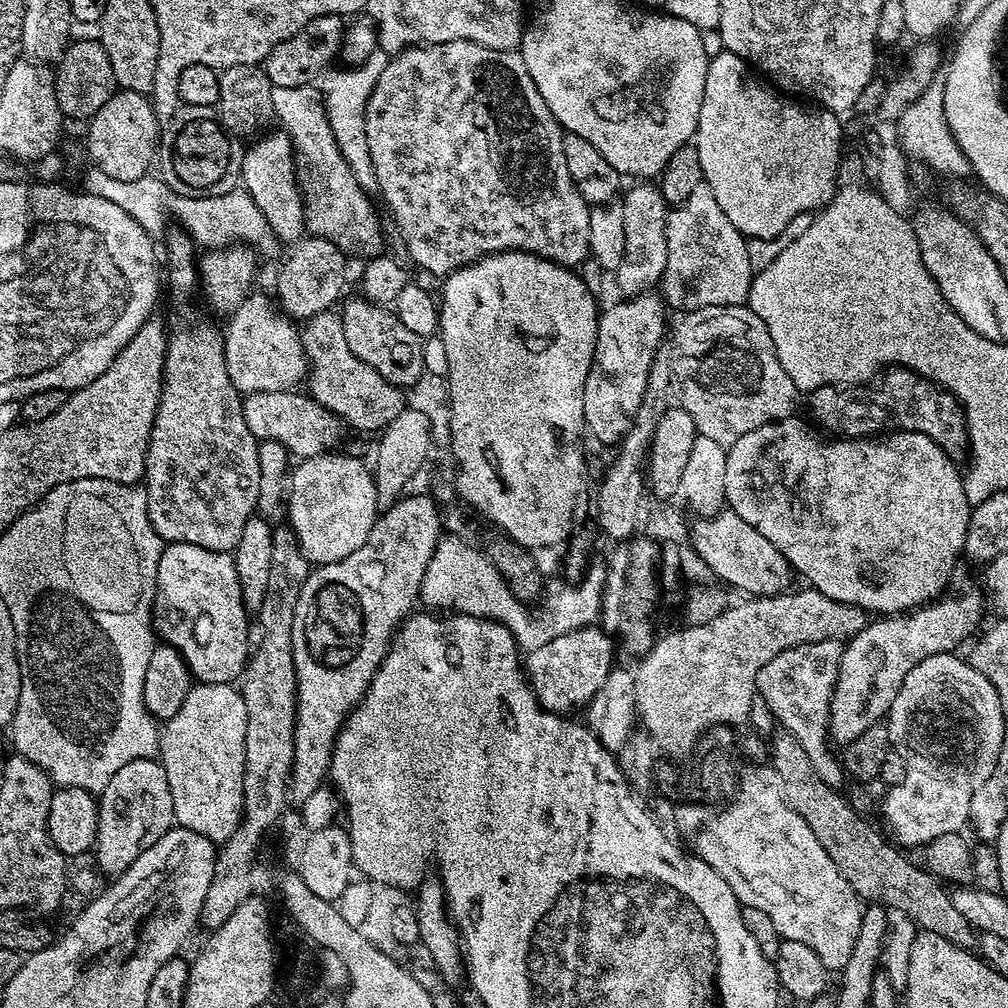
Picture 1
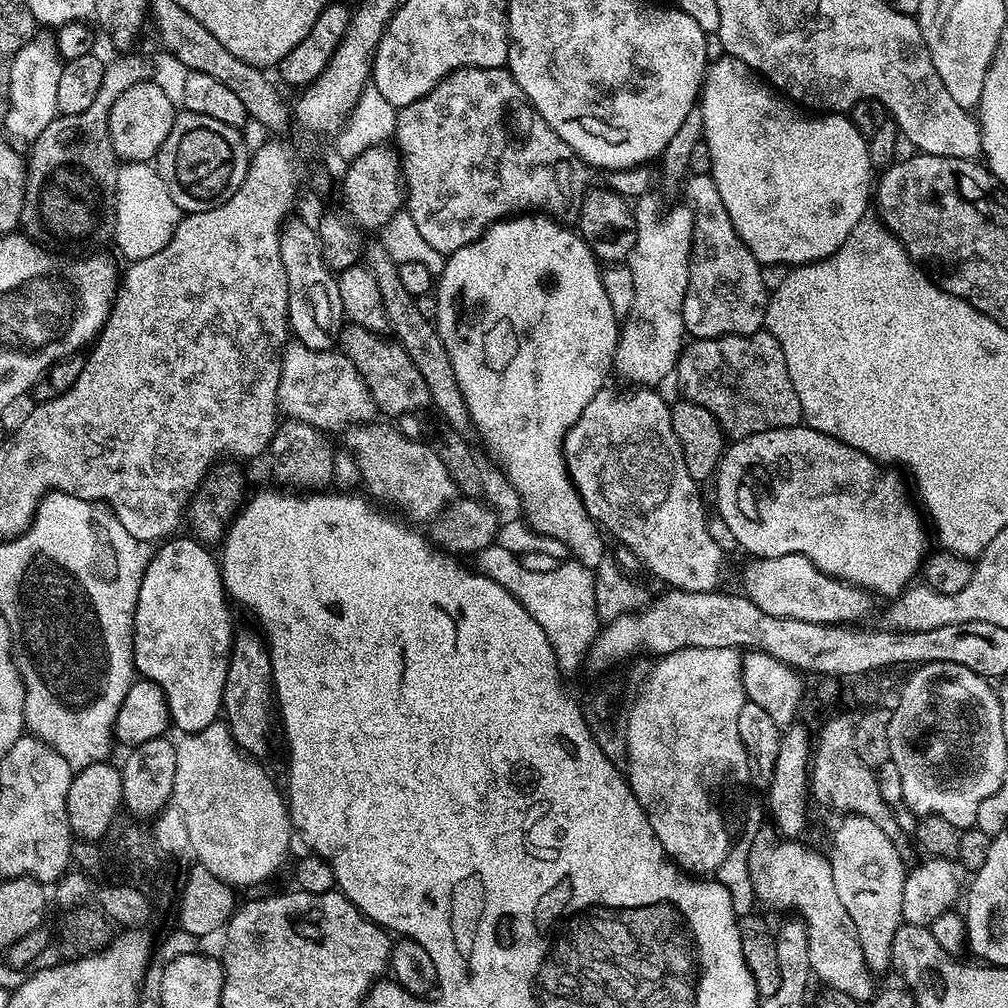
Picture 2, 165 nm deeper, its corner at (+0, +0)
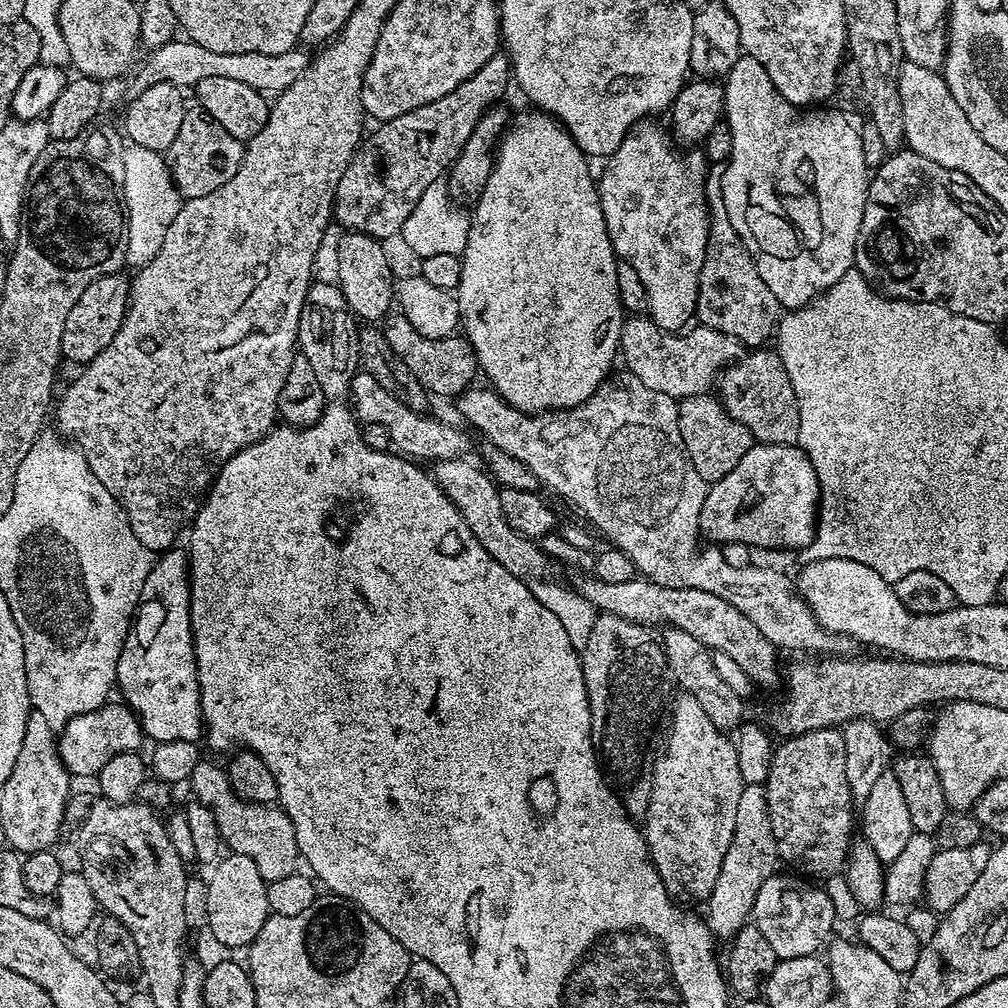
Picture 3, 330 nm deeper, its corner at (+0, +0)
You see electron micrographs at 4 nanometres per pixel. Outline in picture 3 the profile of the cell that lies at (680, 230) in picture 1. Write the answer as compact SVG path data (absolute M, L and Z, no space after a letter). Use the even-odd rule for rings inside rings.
M709 167L708 177L704 183L704 197L708 203L708 241L698 286L695 319L703 327L730 334L730 338L739 340L749 349L756 350L767 345L764 344L767 340L769 343L773 339L782 309L778 298L770 294L770 286L762 282L762 274L758 274L754 258L750 258L746 246L742 246L738 230L734 230L734 225L730 223L726 206L722 202L720 174L719 167Z

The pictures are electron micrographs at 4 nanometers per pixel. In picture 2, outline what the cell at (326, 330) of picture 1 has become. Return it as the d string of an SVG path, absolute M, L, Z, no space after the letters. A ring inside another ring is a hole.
M348 322L340 330L338 348L346 358L350 358L383 415L385 412L388 416L404 416L407 412L420 412L431 405L430 390L422 374L418 374L418 366L410 362L410 354L406 354L395 339Z

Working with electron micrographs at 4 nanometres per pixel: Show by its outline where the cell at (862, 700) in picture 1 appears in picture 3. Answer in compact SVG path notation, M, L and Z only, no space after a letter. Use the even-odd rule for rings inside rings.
M745 784L742 798L738 798L738 818L734 818L734 838L730 842L730 850L726 850L726 858L722 858L722 870L718 870L718 882L714 882L714 890L706 901L708 928L712 931L713 937L720 942L731 941L732 937L738 934L740 927L749 923L752 907L758 898L758 890L762 890L762 882L766 882L766 878L777 875L776 864L781 863L764 790L764 784Z

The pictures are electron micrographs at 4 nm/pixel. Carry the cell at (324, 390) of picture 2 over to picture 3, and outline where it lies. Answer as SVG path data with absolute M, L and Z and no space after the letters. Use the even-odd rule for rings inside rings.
M362 370L357 371L352 377L350 407L361 425L377 423L383 426L389 434L391 447L413 461L459 460L469 455L469 433L463 427L455 428L444 420L435 420L432 414L415 412L408 406L402 406L402 402L398 402L398 398L394 398L392 392L382 390L382 386L378 386L378 382L374 382L374 378L370 378L370 374Z

